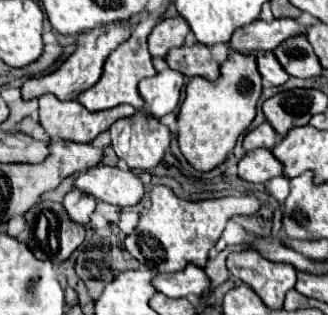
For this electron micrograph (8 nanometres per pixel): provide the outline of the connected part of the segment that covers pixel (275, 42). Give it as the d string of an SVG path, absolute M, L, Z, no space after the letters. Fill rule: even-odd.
M273 19L271 23L255 21L247 27L241 27L231 37L231 45L237 51L273 51L279 47L285 39L305 35L307 27L299 25L295 19Z

